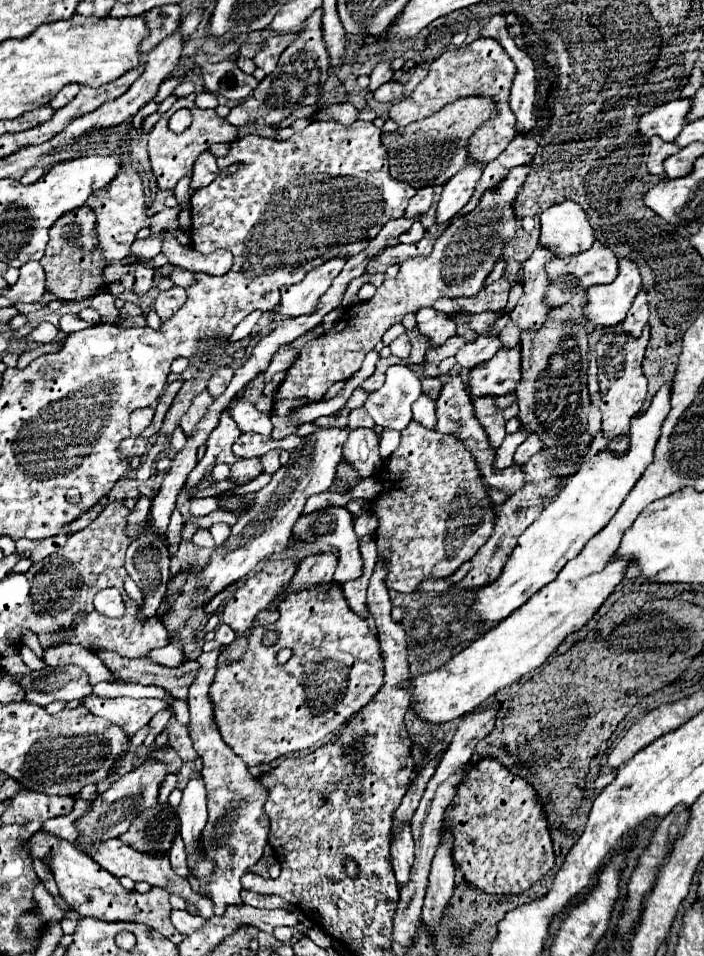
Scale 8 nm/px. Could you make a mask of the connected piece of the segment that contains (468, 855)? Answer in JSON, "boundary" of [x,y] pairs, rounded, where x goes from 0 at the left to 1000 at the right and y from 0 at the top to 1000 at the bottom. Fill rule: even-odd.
{"boundary":[[[699,793],[665,801],[665,814],[634,851],[642,851],[645,862],[645,902],[659,918],[690,935],[741,935],[787,906],[784,879],[761,828]]]}

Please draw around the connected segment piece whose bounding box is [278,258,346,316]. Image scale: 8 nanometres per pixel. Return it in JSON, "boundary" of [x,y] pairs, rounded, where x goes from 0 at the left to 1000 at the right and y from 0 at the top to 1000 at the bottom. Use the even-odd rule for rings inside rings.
{"boundary":[[[489,270],[466,272],[457,278],[440,282],[435,287],[435,291],[426,293],[423,297],[401,299],[398,301],[401,314],[398,314],[395,326],[403,328],[403,331],[446,328],[449,322],[452,322],[455,312],[472,299],[472,295],[483,287],[483,282],[489,280],[489,274],[491,274]]]}

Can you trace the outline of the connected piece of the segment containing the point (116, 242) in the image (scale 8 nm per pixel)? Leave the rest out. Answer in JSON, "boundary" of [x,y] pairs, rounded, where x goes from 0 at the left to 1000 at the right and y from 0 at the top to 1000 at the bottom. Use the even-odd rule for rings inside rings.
{"boundary":[[[176,176],[170,182],[153,192],[153,197],[139,199],[125,207],[122,215],[131,215],[131,222],[136,224],[136,251],[142,251],[142,264],[148,266],[148,276],[159,276],[173,272],[185,266],[185,255],[193,249],[193,243],[199,238],[213,236],[213,226],[207,224],[210,215],[205,211],[205,197],[199,190],[199,184],[190,176]]]}

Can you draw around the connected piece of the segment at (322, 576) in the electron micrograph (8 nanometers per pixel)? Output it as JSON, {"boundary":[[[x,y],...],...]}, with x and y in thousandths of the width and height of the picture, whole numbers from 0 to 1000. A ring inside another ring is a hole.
{"boundary":[[[446,579],[432,584],[423,590],[423,596],[415,603],[415,611],[406,613],[406,617],[412,619],[423,619],[423,617],[438,617],[455,611],[466,611],[472,609],[477,596],[477,582],[474,579]]]}

